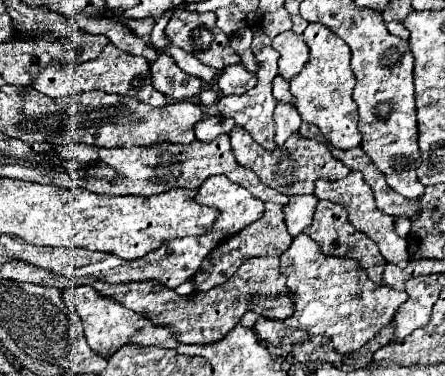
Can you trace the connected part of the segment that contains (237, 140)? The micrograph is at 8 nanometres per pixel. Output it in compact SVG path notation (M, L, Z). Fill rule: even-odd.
M234 127L230 131L230 141L232 141L232 151L236 161L242 167L252 169L260 181L284 195L306 195L314 191L314 181L316 179L326 179L326 181L338 181L342 177L346 177L350 173L350 169L332 157L330 149L324 143L306 139L302 135L292 135L286 139L286 143L282 147L276 147L274 151L266 151L264 147L260 147L246 129L242 127Z

